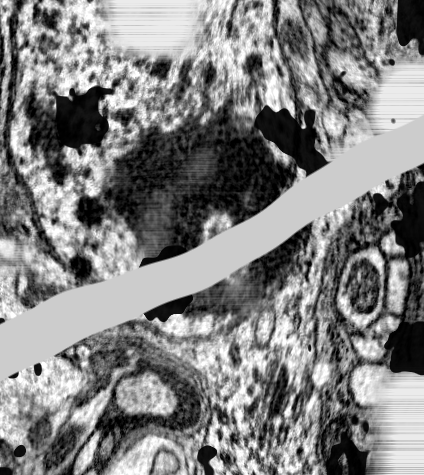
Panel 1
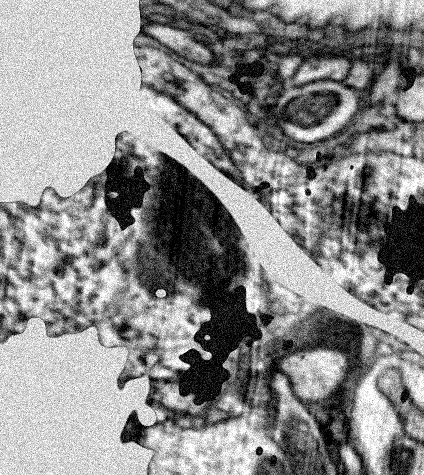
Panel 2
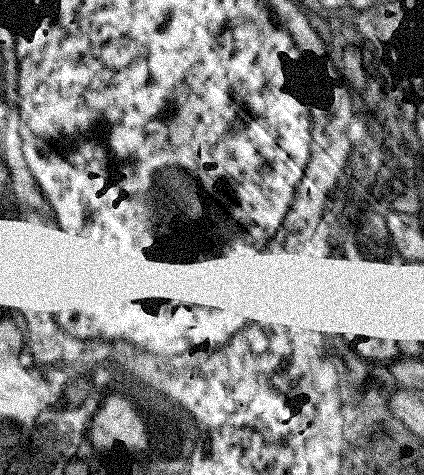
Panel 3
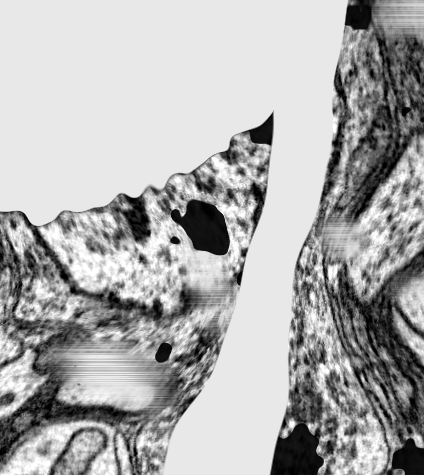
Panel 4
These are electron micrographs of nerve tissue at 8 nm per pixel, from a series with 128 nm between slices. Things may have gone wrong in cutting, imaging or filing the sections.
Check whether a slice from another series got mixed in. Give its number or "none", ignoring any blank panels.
none

